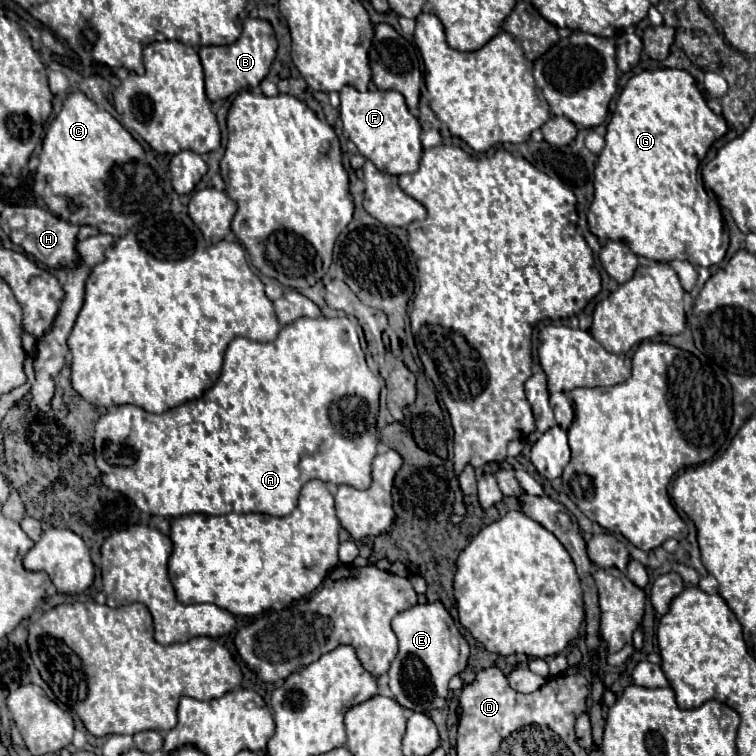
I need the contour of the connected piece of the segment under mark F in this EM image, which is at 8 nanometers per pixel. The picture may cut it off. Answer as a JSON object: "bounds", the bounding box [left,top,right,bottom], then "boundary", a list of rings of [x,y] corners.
{"bounds":[340,86,422,174],"boundary":[[[352,86],[340,90],[340,120],[348,138],[356,144],[358,152],[376,164],[378,170],[388,174],[408,174],[416,172],[422,144],[420,144],[420,124],[408,112],[404,96],[394,90],[366,90],[358,92]]]}

